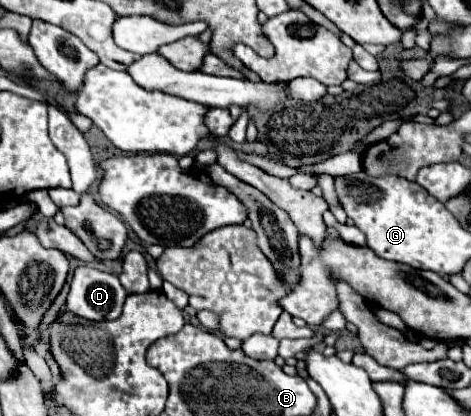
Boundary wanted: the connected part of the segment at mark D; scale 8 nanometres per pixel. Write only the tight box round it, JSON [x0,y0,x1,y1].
[67,265,127,321]

